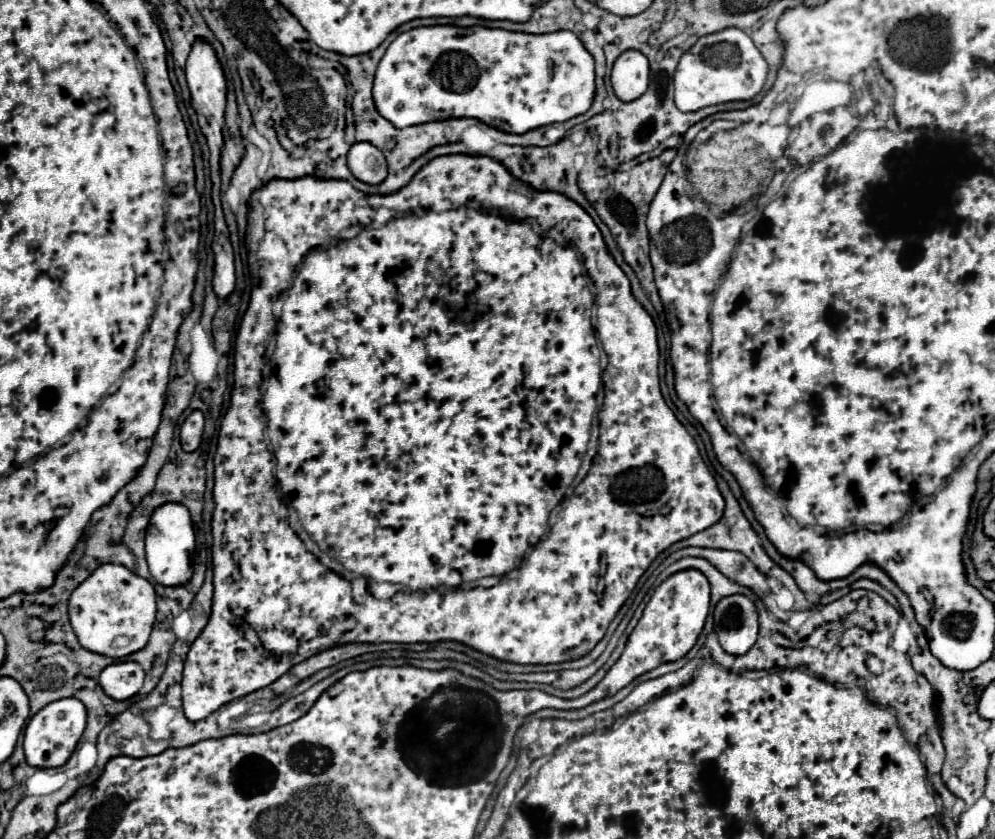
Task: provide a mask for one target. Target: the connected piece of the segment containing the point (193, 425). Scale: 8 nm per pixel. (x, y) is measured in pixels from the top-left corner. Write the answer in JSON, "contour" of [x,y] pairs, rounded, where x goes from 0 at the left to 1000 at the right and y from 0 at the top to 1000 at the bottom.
{"contour":[[[200,489],[192,491],[188,496],[188,501],[184,503],[180,520],[182,520],[182,532],[186,539],[196,539],[200,534],[202,522],[204,522],[204,505],[206,505],[206,501]]]}

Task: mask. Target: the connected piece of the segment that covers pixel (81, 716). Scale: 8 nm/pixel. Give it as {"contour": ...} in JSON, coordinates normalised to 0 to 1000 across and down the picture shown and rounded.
{"contour":[[[61,832],[39,846],[25,868],[25,903],[33,915],[59,915],[73,899],[87,863],[87,846],[77,832]]]}

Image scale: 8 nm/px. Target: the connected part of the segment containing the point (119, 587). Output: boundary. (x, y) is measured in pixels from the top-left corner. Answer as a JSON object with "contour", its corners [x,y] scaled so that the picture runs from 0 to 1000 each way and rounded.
{"contour":[[[102,672],[69,713],[71,746],[83,772],[112,784],[126,784],[148,768],[158,729],[156,715],[158,708],[146,689],[120,672]]]}

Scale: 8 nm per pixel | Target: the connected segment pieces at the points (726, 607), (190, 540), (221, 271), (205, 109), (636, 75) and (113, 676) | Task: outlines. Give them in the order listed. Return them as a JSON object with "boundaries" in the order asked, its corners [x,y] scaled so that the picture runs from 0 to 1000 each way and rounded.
{"boundaries":[[[[737,708],[729,710],[719,722],[719,756],[731,779],[745,782],[749,779],[761,763],[763,744],[759,720],[747,710]]],[[[164,601],[152,615],[152,627],[158,632],[148,632],[146,656],[148,656],[148,672],[150,682],[162,698],[184,698],[194,689],[192,660],[196,658],[196,632],[190,615],[190,608],[184,601]]],[[[218,253],[216,257],[214,300],[216,300],[214,346],[220,355],[228,355],[236,346],[236,317],[234,317],[234,293],[230,288],[230,272],[226,267],[224,253]]],[[[198,45],[194,50],[192,64],[188,69],[186,88],[188,88],[188,98],[190,98],[190,107],[192,107],[192,122],[194,122],[194,129],[196,129],[198,138],[200,138],[202,157],[206,160],[210,179],[212,179],[212,191],[210,191],[212,193],[212,215],[214,215],[214,219],[222,219],[222,198],[220,198],[220,191],[222,191],[222,176],[224,176],[228,95],[226,95],[224,81],[222,81],[222,76],[218,72],[218,64],[216,64],[214,55],[210,50],[206,50],[204,45]]],[[[642,60],[626,62],[626,67],[622,67],[616,79],[614,100],[622,119],[626,122],[640,119],[644,112],[650,110],[650,100],[652,100],[650,69]]],[[[118,789],[108,794],[99,815],[104,825],[114,834],[128,834],[136,830],[144,818],[144,796],[138,789]]]]}

